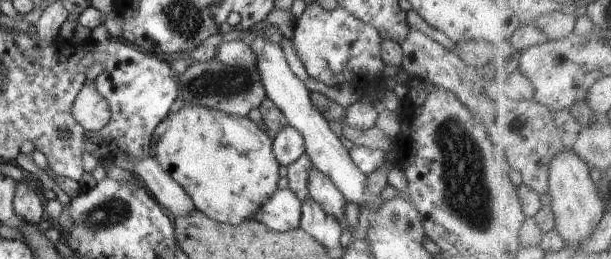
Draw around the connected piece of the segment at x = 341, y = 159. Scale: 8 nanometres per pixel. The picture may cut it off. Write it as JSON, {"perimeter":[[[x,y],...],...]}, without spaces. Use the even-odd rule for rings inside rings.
{"perimeter":[[[259,32],[251,48],[257,57],[257,68],[265,94],[281,109],[287,123],[294,126],[305,139],[305,153],[310,158],[312,167],[328,175],[345,199],[357,203],[360,211],[366,195],[367,176],[354,165],[349,150],[342,144],[338,132],[330,129],[328,120],[312,104],[310,91],[306,88],[305,82],[300,80],[288,66],[281,44],[269,42],[263,37],[262,32]]]}

